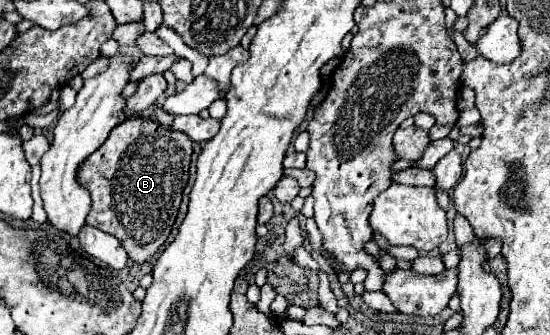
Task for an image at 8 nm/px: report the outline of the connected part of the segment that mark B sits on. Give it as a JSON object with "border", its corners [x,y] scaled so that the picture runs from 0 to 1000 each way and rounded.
{"border":[[[269,352],[225,358],[200,394],[196,418],[175,454],[167,454],[167,466],[160,466],[153,490],[145,490],[142,501],[138,519],[142,543],[153,549],[153,561],[164,573],[167,591],[167,621],[156,651],[156,669],[211,704],[222,722],[236,776],[265,782],[287,752],[287,740],[302,722],[313,687],[313,669],[324,645],[331,567],[342,543],[345,478],[349,478],[349,418],[338,400],[327,400]]]}

